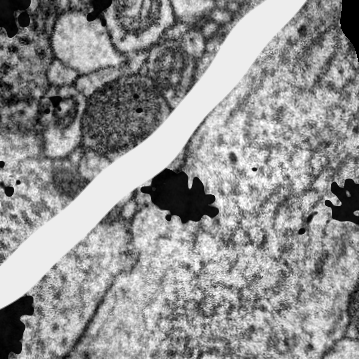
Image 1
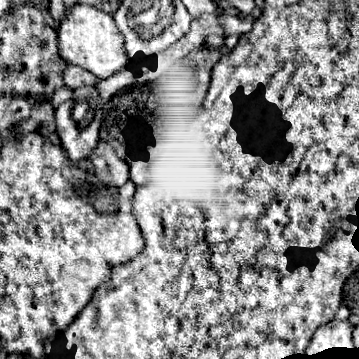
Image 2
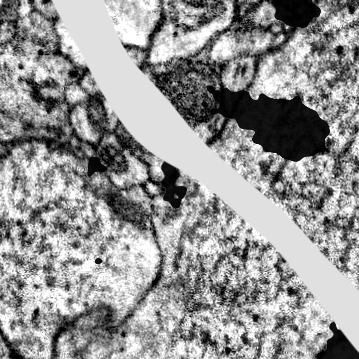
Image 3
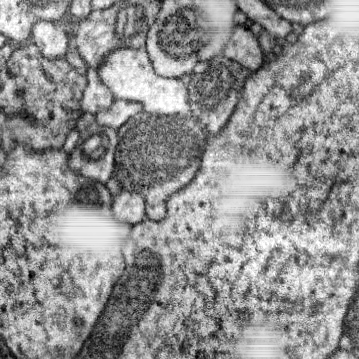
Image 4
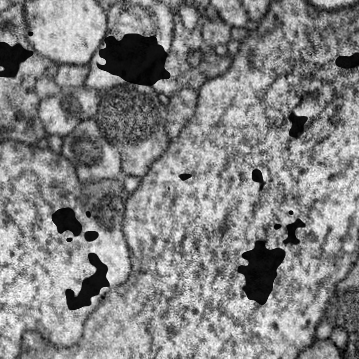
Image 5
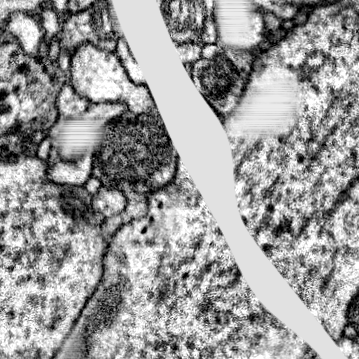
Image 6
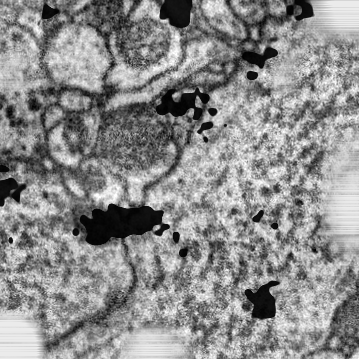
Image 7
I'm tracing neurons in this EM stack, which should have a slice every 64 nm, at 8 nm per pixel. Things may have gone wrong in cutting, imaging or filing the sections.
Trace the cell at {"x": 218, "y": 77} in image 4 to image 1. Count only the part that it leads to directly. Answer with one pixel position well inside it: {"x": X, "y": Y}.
{"x": 171, "y": 65}

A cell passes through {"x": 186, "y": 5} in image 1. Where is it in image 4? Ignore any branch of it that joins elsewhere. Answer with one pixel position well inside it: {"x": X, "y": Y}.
{"x": 243, "y": 47}

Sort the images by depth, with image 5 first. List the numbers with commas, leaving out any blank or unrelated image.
5, 3, 7, 2, 1, 6, 4

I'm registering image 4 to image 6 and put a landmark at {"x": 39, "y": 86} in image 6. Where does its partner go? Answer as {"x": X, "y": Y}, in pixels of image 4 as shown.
{"x": 62, "y": 81}

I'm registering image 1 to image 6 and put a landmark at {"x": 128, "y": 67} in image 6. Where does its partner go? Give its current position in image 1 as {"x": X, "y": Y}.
{"x": 117, "y": 36}

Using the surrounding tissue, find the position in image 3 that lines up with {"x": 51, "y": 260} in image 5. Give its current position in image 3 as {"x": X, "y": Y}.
{"x": 85, "y": 260}

